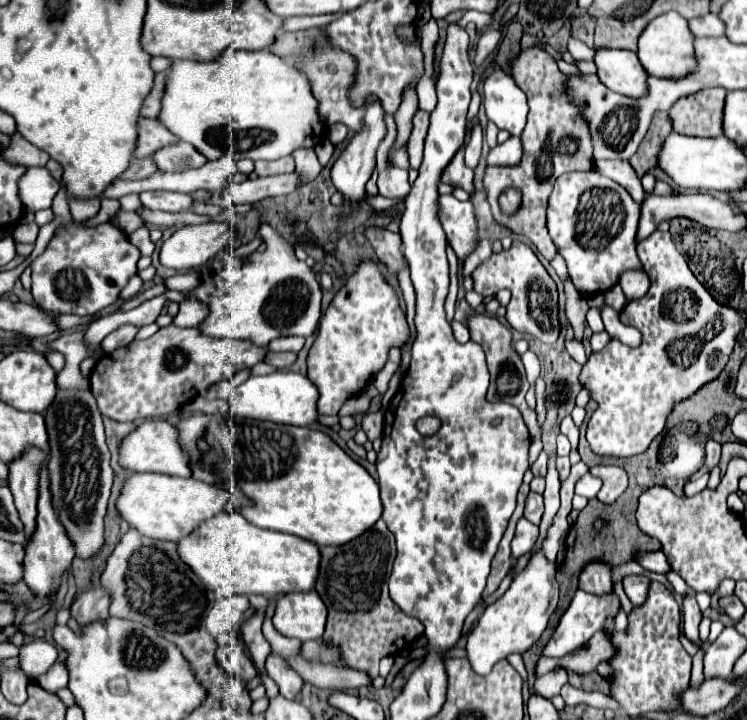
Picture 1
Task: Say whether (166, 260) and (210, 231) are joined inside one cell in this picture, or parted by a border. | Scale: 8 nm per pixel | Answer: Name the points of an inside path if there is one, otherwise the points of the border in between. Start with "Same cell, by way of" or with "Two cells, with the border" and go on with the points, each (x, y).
Same cell, by way of (174, 257)

